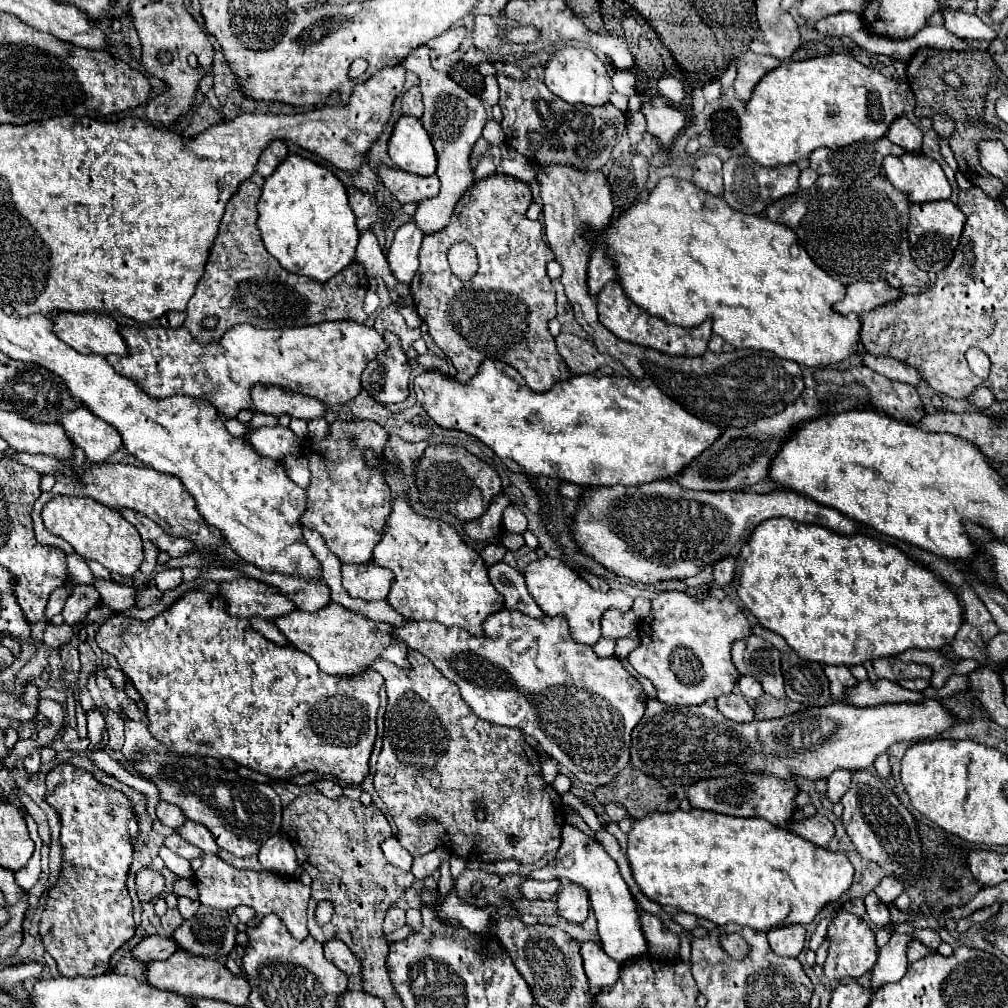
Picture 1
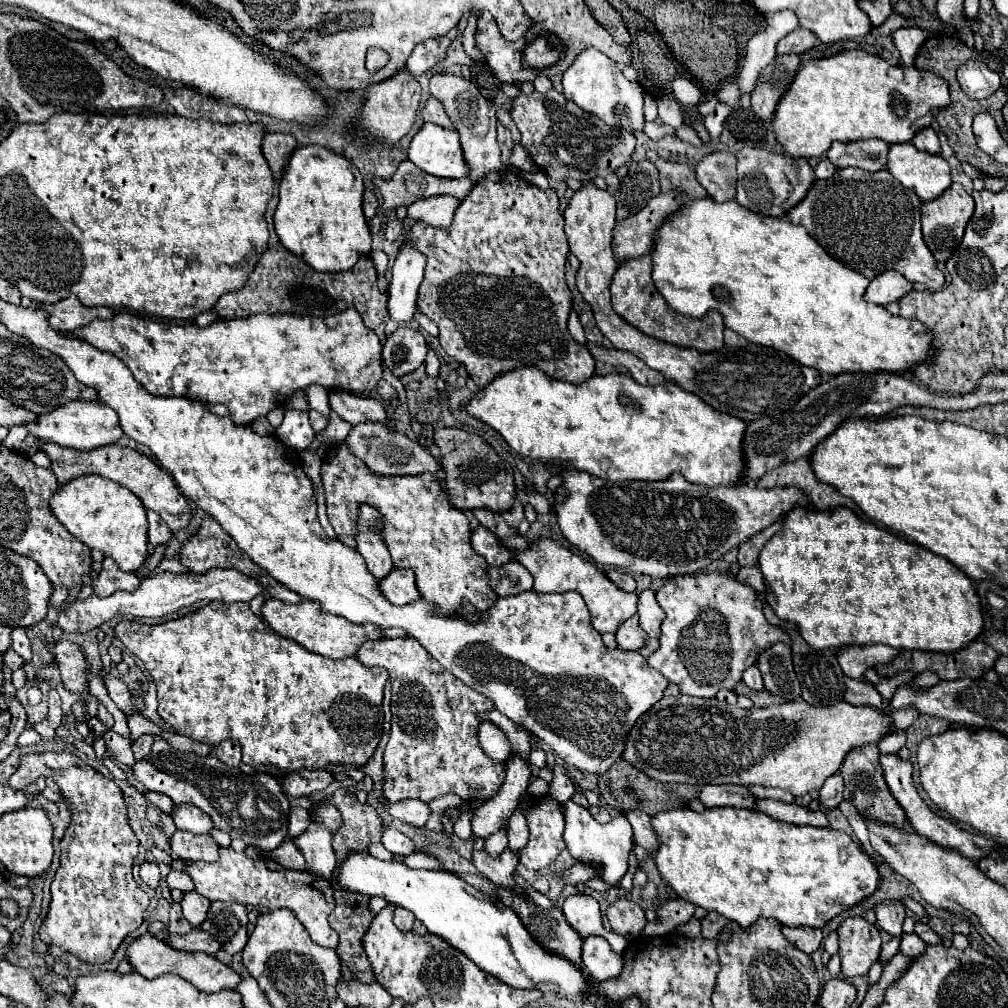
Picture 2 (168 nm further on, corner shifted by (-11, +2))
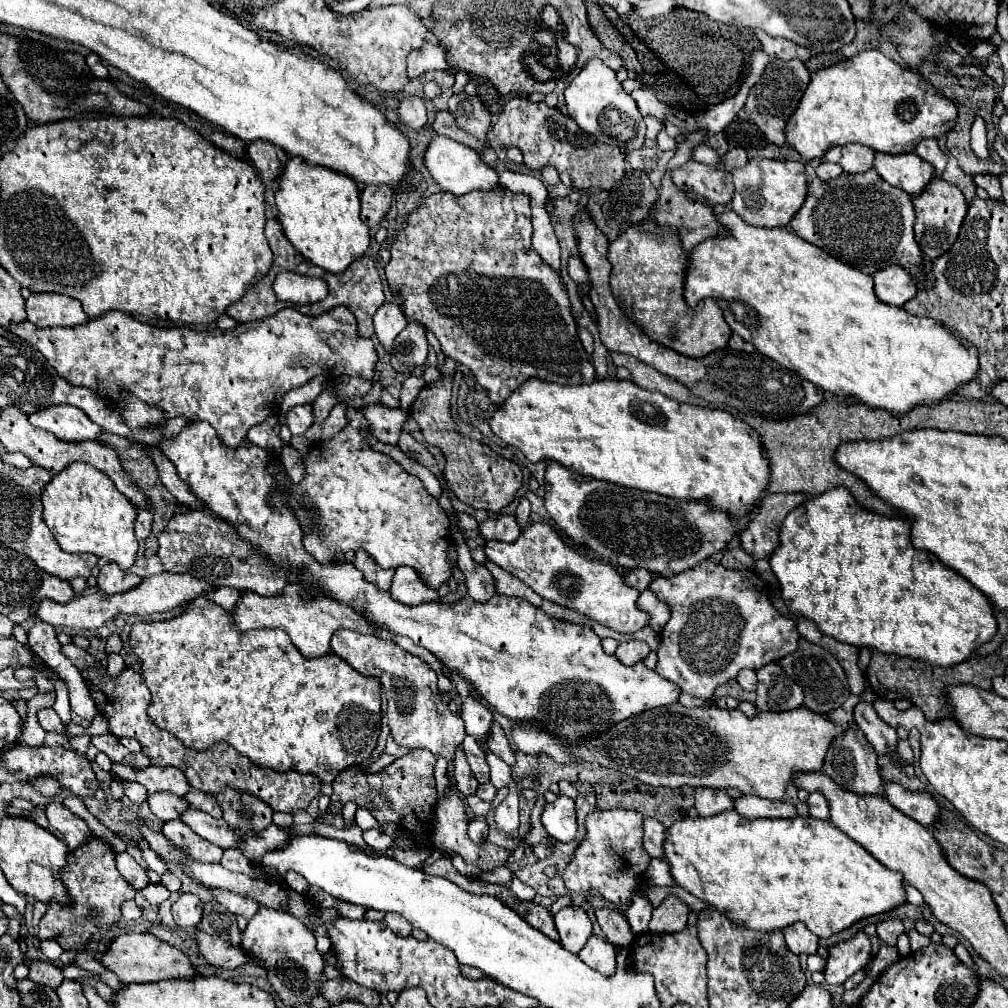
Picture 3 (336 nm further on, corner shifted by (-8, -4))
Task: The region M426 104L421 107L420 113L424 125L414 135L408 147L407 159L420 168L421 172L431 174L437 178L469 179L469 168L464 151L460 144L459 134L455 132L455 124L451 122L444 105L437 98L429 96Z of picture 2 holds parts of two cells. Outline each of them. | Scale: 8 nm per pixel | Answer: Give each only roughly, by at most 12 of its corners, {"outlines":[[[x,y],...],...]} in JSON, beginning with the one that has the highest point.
{"outlines":[[[429,96],[420,113],[424,122],[455,130],[444,105]],[[426,122],[407,159],[437,178],[469,179],[455,130]]]}

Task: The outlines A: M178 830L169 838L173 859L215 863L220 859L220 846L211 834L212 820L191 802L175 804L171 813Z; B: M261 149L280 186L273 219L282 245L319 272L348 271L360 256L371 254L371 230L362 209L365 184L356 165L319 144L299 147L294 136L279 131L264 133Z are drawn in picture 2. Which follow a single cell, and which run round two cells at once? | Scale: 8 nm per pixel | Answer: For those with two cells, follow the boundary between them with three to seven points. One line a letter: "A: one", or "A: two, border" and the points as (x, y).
A: two, border (178, 829), (195, 833), (207, 833), (209, 835)
B: two, border (298, 146), (289, 155), (287, 167), (279, 181)

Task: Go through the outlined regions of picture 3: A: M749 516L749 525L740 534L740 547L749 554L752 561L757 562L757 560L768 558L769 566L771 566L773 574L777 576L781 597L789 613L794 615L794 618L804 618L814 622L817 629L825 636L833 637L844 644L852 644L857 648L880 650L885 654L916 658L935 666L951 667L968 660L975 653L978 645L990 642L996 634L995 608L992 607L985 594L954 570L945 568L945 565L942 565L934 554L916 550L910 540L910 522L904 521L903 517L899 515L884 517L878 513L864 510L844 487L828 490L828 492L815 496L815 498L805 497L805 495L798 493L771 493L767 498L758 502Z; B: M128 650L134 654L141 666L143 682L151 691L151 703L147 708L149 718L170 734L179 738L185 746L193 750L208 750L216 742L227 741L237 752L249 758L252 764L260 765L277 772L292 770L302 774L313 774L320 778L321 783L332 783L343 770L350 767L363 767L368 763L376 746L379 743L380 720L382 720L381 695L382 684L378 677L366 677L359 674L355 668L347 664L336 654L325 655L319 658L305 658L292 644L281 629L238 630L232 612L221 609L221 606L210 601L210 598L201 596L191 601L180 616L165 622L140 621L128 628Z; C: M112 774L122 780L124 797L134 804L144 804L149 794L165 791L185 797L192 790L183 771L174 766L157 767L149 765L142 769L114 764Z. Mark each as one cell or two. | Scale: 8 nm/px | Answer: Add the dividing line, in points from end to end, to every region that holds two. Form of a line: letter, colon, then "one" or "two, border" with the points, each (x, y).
A: two, border (806, 497), (779, 525), (779, 543), (768, 558)
B: one
C: two, border (122, 781), (137, 781), (150, 793)

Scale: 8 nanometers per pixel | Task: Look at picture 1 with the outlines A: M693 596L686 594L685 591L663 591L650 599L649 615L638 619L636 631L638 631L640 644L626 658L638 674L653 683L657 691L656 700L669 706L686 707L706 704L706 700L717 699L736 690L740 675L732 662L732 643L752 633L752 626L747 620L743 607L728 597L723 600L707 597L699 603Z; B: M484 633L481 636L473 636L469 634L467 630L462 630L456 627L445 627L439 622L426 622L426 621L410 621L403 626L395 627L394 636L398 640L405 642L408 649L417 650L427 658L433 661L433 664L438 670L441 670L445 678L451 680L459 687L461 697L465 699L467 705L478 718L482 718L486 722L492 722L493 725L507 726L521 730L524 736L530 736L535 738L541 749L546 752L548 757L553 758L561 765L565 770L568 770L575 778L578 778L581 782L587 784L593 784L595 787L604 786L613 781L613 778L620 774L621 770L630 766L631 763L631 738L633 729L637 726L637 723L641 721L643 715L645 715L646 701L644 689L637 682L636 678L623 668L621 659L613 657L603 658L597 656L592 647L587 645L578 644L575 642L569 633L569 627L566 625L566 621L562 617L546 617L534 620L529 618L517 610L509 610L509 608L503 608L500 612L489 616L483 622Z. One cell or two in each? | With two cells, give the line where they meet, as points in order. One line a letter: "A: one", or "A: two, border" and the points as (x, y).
A: one
B: one

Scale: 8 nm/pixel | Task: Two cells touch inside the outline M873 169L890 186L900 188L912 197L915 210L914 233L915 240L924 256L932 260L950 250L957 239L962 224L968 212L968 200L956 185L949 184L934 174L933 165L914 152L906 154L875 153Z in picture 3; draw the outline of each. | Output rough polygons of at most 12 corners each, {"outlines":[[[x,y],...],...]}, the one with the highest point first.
{"outlines":[[[914,152],[875,153],[873,169],[911,197],[936,178]],[[940,177],[912,197],[915,240],[932,260],[950,250],[968,212]]]}

